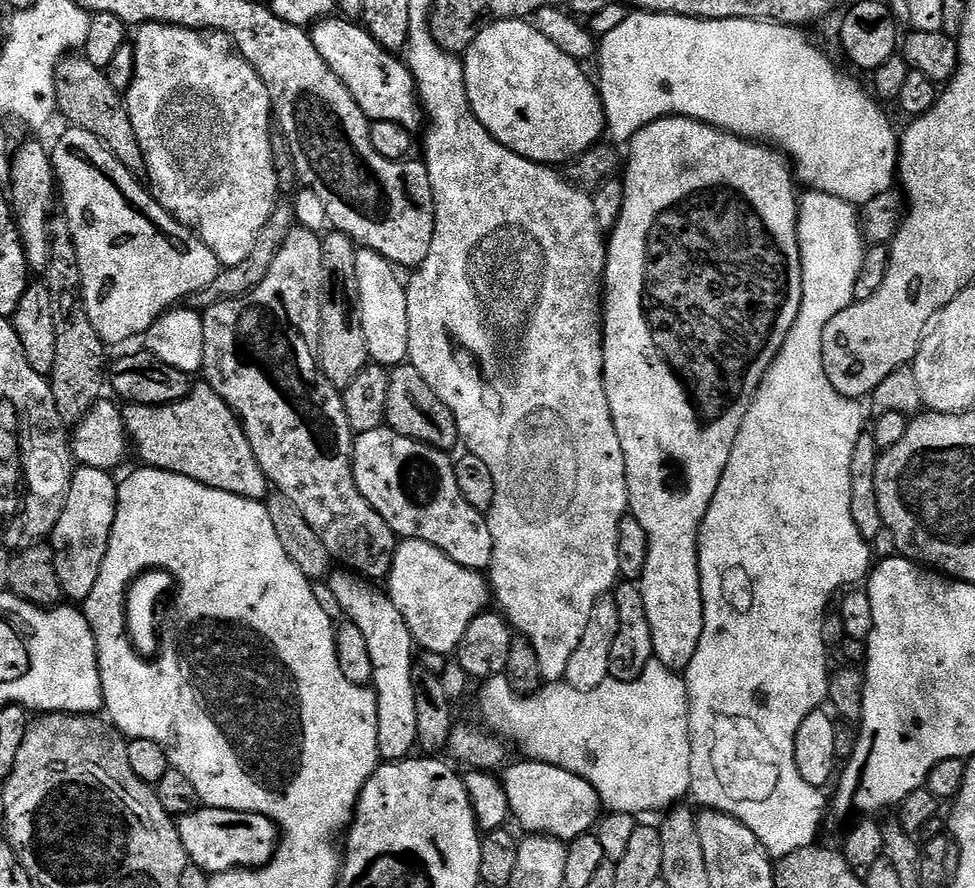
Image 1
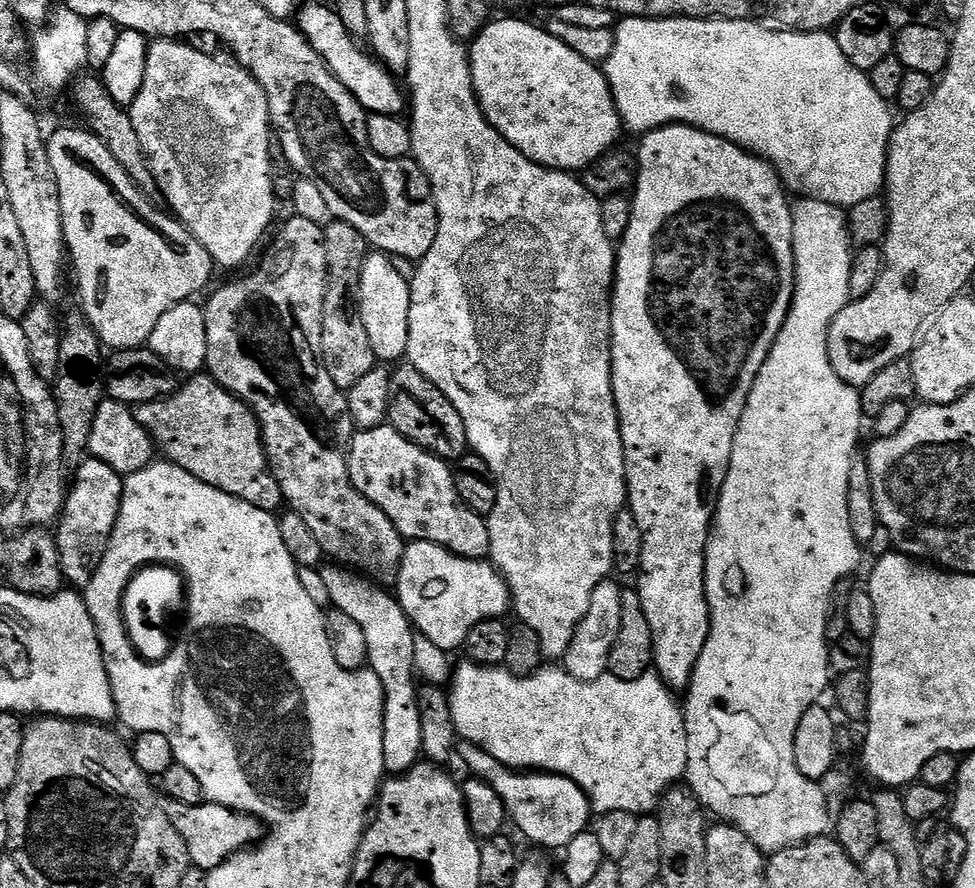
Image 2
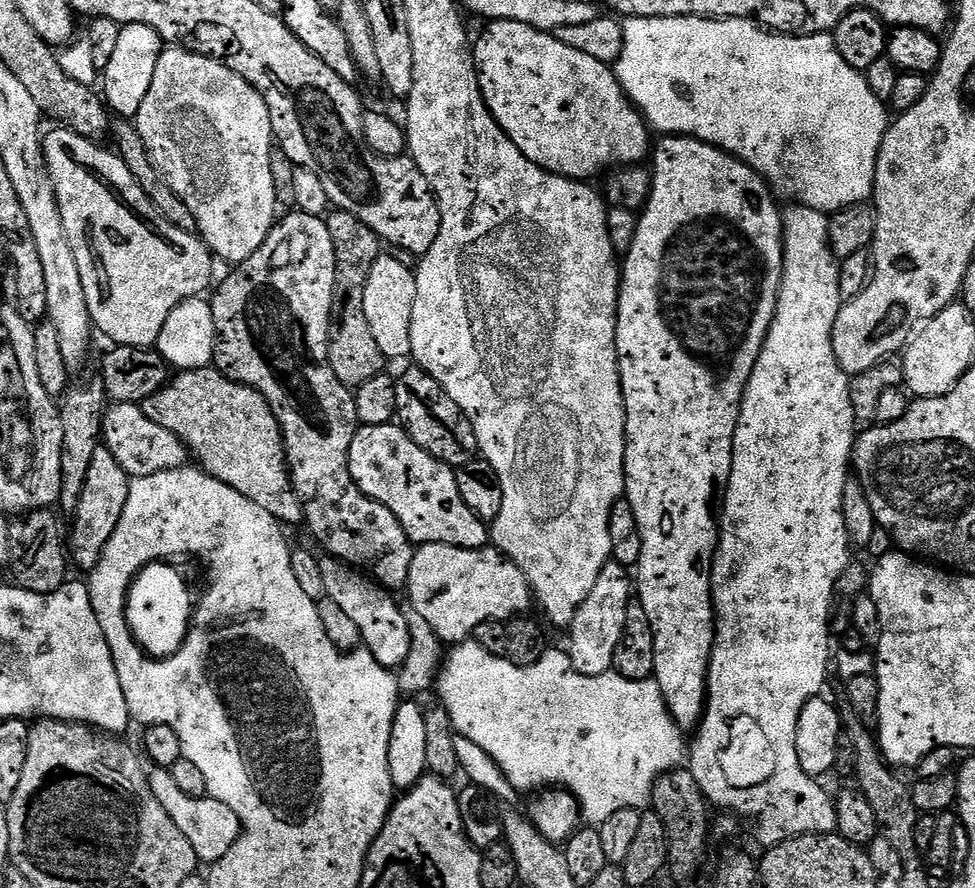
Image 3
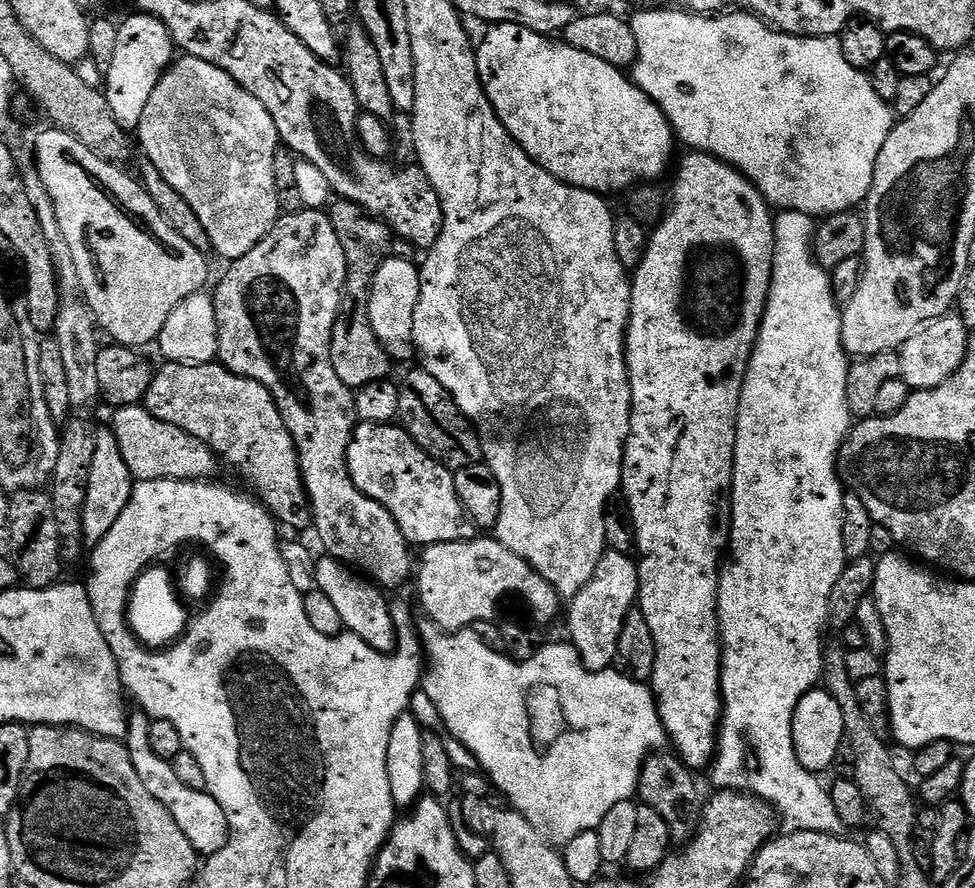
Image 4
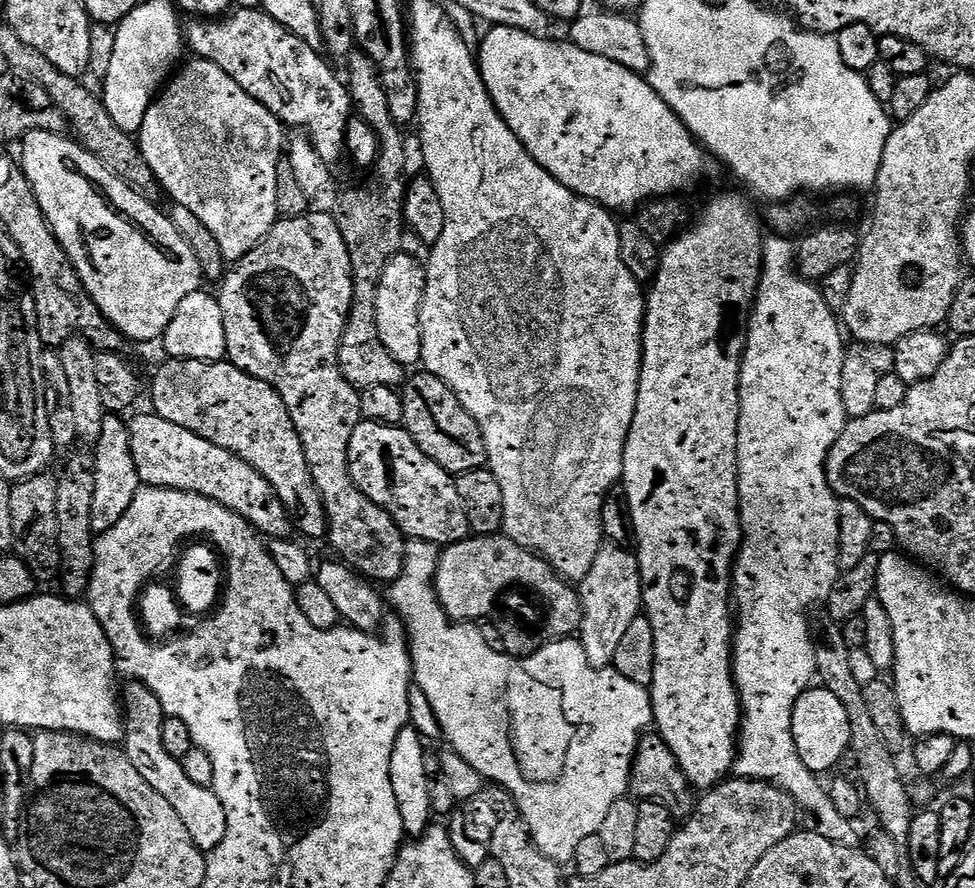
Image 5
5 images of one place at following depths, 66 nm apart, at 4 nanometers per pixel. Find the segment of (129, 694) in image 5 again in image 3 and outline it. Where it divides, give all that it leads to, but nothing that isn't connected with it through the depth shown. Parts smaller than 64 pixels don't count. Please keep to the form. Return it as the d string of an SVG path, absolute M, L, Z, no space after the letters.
M153 767L148 772L148 785L154 798L158 798L158 802L162 802L162 810L166 810L166 814L170 814L170 818L174 818L174 826L178 826L178 830L182 830L182 834L186 834L186 842L190 842L190 846L194 846L197 861L204 863L205 860L205 865L211 866L217 860L222 859L226 850L230 850L234 846L234 842L238 842L242 825L238 814L234 814L234 810L230 810L230 806L211 798L199 800L186 794L185 791L178 788L178 782L174 782L171 771L166 768Z

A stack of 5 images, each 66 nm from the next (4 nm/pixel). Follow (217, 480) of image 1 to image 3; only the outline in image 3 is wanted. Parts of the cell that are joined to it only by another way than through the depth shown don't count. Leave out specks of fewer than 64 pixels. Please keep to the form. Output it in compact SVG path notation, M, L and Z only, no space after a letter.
M215 366L185 368L177 371L162 390L146 398L142 407L150 422L166 426L166 430L174 433L187 446L191 459L209 476L218 478L218 482L226 482L226 486L238 490L238 494L250 498L250 502L262 506L262 510L269 514L274 514L281 525L304 524L304 507L298 498L296 487L292 485L292 474L288 470L284 435L280 433L280 424L276 421L272 407L261 392L226 378Z

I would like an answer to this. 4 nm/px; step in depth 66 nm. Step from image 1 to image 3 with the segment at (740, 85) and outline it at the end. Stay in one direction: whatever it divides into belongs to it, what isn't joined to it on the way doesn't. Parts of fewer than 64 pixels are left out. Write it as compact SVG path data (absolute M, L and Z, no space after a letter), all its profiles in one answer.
M633 16L625 19L623 25L624 49L614 65L614 71L621 86L624 87L624 93L639 108L640 115L655 131L657 128L660 134L693 136L695 140L712 144L715 148L721 148L722 151L737 156L743 164L750 165L767 182L768 187L777 197L785 196L785 201L801 204L810 210L835 214L844 208L865 203L871 197L878 154L890 123L889 109L885 101L878 99L874 90L870 90L867 75L851 68L846 58L838 54L835 35L789 36L777 34L751 20L718 20L703 16L679 16L678 18Z

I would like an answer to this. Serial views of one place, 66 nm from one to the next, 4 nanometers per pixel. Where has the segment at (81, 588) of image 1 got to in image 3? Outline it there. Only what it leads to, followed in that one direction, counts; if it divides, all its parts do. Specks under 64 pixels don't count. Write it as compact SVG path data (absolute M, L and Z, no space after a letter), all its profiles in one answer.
M106 446L94 450L94 458L90 461L90 470L86 474L86 486L74 513L76 521L72 524L72 532L70 528L70 560L84 574L91 574L96 569L114 530L118 530L118 522L126 506L129 483L130 478L118 464L118 458L114 458Z

